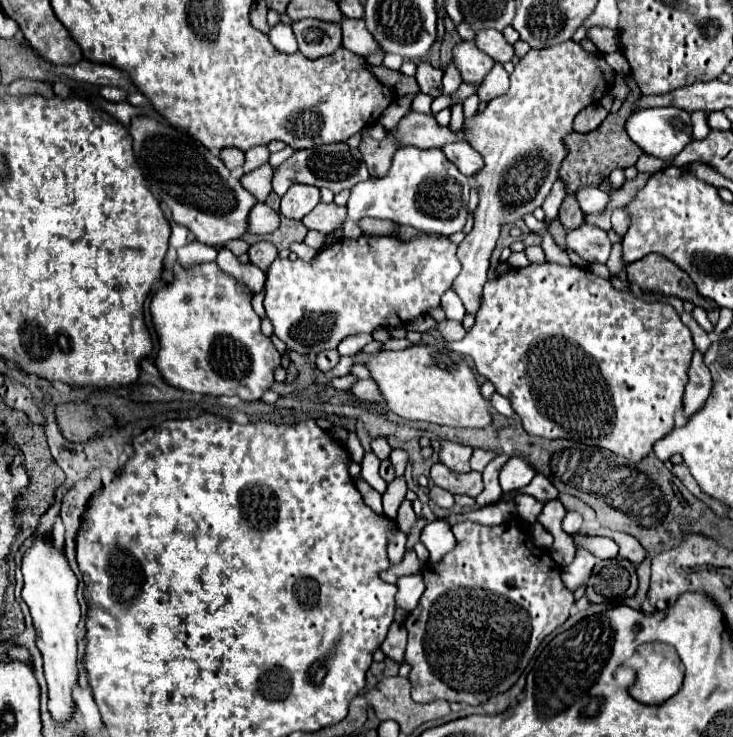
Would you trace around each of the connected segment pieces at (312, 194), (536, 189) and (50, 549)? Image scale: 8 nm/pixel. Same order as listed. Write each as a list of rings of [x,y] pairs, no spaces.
[[[295,183],[289,191],[281,197],[281,215],[289,219],[305,217],[315,205],[319,203],[319,189],[311,185]]]
[[[565,41],[561,45],[555,45],[551,49],[541,49],[541,51],[531,49],[515,65],[515,71],[509,77],[511,79],[509,91],[505,95],[493,99],[481,115],[475,115],[473,119],[467,119],[463,123],[465,139],[485,159],[483,171],[475,179],[471,179],[471,183],[479,189],[479,207],[475,209],[473,231],[463,239],[463,243],[457,249],[457,257],[463,265],[463,269],[461,269],[459,277],[453,281],[453,289],[461,297],[469,315],[475,315],[479,311],[479,301],[483,297],[483,285],[487,281],[489,257],[495,249],[495,241],[499,237],[501,225],[515,223],[525,213],[533,213],[537,207],[543,205],[553,183],[559,179],[559,165],[567,153],[567,149],[563,145],[563,137],[573,131],[571,125],[573,125],[575,115],[581,109],[585,109],[587,105],[599,101],[603,95],[609,93],[609,83],[601,71],[601,65],[603,65],[601,57],[585,53],[581,49],[581,45],[577,45],[573,41]]]
[[[35,537],[23,555],[23,591],[21,597],[31,609],[37,631],[37,647],[43,653],[45,679],[49,687],[49,709],[55,721],[67,721],[73,713],[73,685],[77,683],[77,641],[75,629],[81,617],[77,587],[79,579],[69,567],[65,549],[57,547],[51,537]]]

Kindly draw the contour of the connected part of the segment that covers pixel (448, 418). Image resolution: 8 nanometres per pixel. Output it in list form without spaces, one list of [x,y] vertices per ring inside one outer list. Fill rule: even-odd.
[[[413,345],[403,351],[381,351],[367,363],[367,367],[371,369],[371,377],[377,381],[389,409],[405,419],[427,421],[449,427],[479,427],[479,429],[491,425],[493,421],[491,411],[487,407],[487,399],[481,395],[479,391],[481,387],[469,363],[459,353],[443,349],[441,345]]]

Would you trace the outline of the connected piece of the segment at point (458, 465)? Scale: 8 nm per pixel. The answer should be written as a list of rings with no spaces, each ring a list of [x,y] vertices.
[[[443,441],[441,443],[441,451],[439,451],[439,459],[451,471],[467,473],[467,471],[471,471],[471,467],[469,467],[471,453],[473,453],[473,449],[469,445],[459,445],[459,443],[453,443],[453,441]]]

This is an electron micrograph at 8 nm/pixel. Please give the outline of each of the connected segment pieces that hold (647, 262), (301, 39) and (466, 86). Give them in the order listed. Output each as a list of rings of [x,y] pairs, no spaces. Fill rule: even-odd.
[[[647,255],[631,265],[627,269],[627,279],[633,285],[639,285],[643,291],[659,291],[669,297],[679,297],[681,301],[691,301],[695,307],[703,307],[705,311],[715,309],[717,305],[713,301],[707,301],[701,297],[695,289],[695,283],[691,277],[677,269],[669,259],[661,255]]]
[[[301,19],[293,23],[293,33],[299,43],[299,51],[309,59],[319,59],[335,53],[343,47],[341,25],[325,23],[317,19]]]
[[[462,82],[459,89],[457,89],[455,93],[450,95],[452,105],[456,104],[457,102],[464,102],[465,99],[467,99],[467,97],[476,92],[477,92],[477,87],[475,85],[467,82]]]

